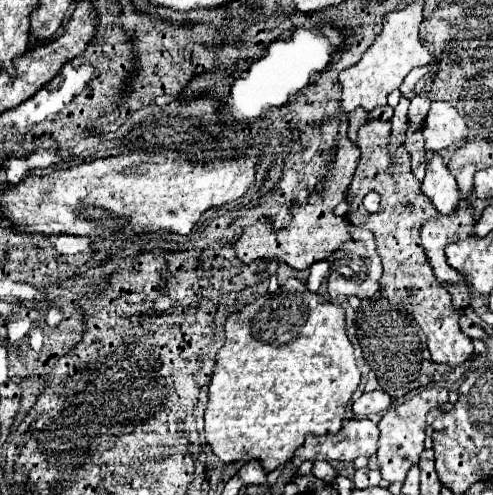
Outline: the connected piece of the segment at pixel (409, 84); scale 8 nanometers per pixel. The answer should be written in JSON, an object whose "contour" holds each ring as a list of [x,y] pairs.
{"contour":[[[432,59],[432,61],[423,67],[418,67],[412,69],[410,73],[405,77],[402,85],[400,86],[400,93],[411,100],[413,97],[416,96],[415,88],[416,83],[424,77],[424,75],[428,74],[429,72],[434,70],[434,65],[436,65],[436,61]]]}

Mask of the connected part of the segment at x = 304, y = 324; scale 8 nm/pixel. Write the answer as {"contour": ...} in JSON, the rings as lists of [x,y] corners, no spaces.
{"contour":[[[288,279],[278,293],[274,295],[262,295],[258,297],[252,305],[242,307],[240,311],[228,315],[226,323],[224,323],[224,331],[226,331],[226,343],[218,349],[216,353],[216,365],[212,369],[212,377],[210,377],[210,385],[208,385],[208,405],[206,405],[206,439],[214,451],[214,455],[224,461],[224,463],[234,463],[234,461],[260,461],[262,467],[266,469],[266,473],[274,471],[276,467],[288,463],[294,455],[294,451],[304,443],[304,437],[308,433],[338,433],[344,421],[344,413],[346,413],[346,405],[350,401],[350,397],[354,395],[354,391],[360,385],[360,371],[354,363],[354,349],[352,343],[346,337],[344,331],[344,309],[340,305],[330,303],[328,299],[324,299],[322,295],[310,293],[308,287],[304,283],[300,283],[298,279]]]}

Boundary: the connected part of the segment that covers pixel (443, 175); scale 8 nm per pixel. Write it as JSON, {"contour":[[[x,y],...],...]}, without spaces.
{"contour":[[[434,155],[432,161],[426,165],[422,191],[432,199],[442,215],[452,215],[452,211],[456,211],[460,203],[460,193],[456,187],[456,179],[452,179],[452,173],[442,163],[440,155]]]}

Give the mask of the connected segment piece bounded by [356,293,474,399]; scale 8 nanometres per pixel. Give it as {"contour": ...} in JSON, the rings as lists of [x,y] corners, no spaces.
{"contour":[[[376,293],[374,297],[370,299],[364,299],[360,301],[360,309],[358,309],[358,331],[356,331],[356,339],[362,347],[362,357],[364,361],[370,365],[370,369],[376,373],[378,377],[378,383],[382,387],[382,391],[386,391],[392,399],[398,399],[398,397],[404,397],[406,393],[422,387],[422,385],[428,385],[428,383],[440,383],[440,381],[458,381],[470,367],[470,363],[474,361],[474,357],[470,361],[466,361],[464,365],[456,367],[456,369],[450,369],[446,365],[436,365],[432,359],[430,359],[430,353],[428,353],[428,345],[426,345],[426,335],[424,331],[420,329],[420,325],[412,319],[412,315],[408,315],[408,311],[404,311],[404,307],[396,307],[394,303],[388,303],[382,299],[380,293]]]}

